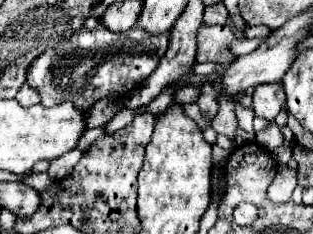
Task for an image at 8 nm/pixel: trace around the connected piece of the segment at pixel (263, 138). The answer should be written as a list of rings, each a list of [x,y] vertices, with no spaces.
[[[271,122],[271,126],[259,134],[255,134],[257,144],[261,144],[267,150],[275,150],[277,146],[283,144],[283,134],[279,132],[279,126],[275,122]]]

